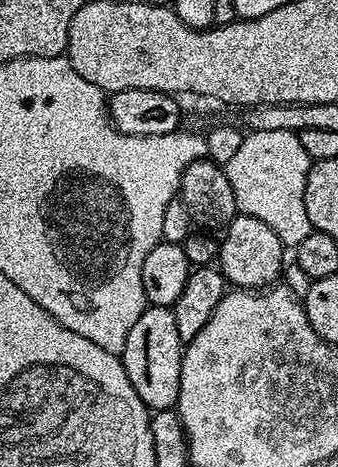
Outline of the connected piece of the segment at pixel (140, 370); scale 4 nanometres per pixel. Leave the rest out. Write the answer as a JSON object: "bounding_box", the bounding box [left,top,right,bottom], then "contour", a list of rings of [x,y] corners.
{"bounding_box":[121,306,185,412],"contour":[[[147,306],[141,317],[137,317],[137,325],[129,329],[121,356],[123,368],[133,389],[137,389],[137,397],[141,397],[152,412],[169,411],[178,404],[184,346],[185,341],[177,333],[177,321],[171,307]]]}

